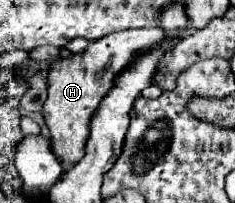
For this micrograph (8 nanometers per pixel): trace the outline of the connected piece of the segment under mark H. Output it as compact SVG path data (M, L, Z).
M137 28L109 34L87 46L85 54L73 54L57 60L49 70L49 96L43 104L43 118L51 134L51 152L65 164L77 164L85 154L85 140L89 136L89 120L103 96L111 90L113 78L139 54L143 48L153 48L163 40L159 28Z

